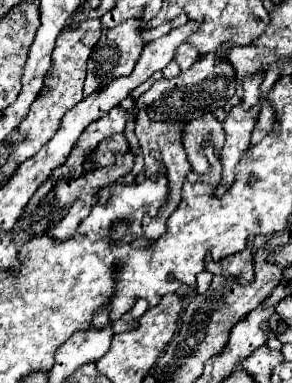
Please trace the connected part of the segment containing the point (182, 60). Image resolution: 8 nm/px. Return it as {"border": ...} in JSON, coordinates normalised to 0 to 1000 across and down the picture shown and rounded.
{"border":[[[620,115],[613,131],[599,136],[599,151],[592,151],[620,183],[634,183],[640,172],[654,172],[668,157],[675,157],[675,131],[647,115]]]}

